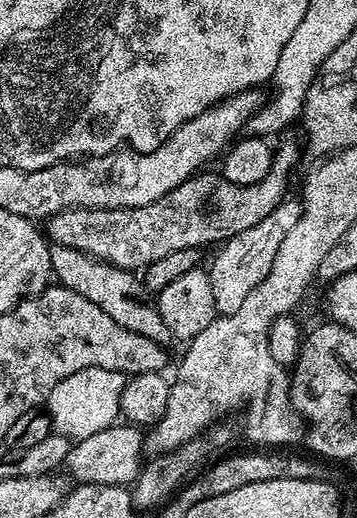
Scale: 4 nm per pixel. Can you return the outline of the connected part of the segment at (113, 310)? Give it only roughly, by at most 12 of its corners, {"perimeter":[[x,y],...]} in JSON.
{"perimeter":[[50,245],[51,274],[118,325],[167,344],[155,304],[127,268]]}

